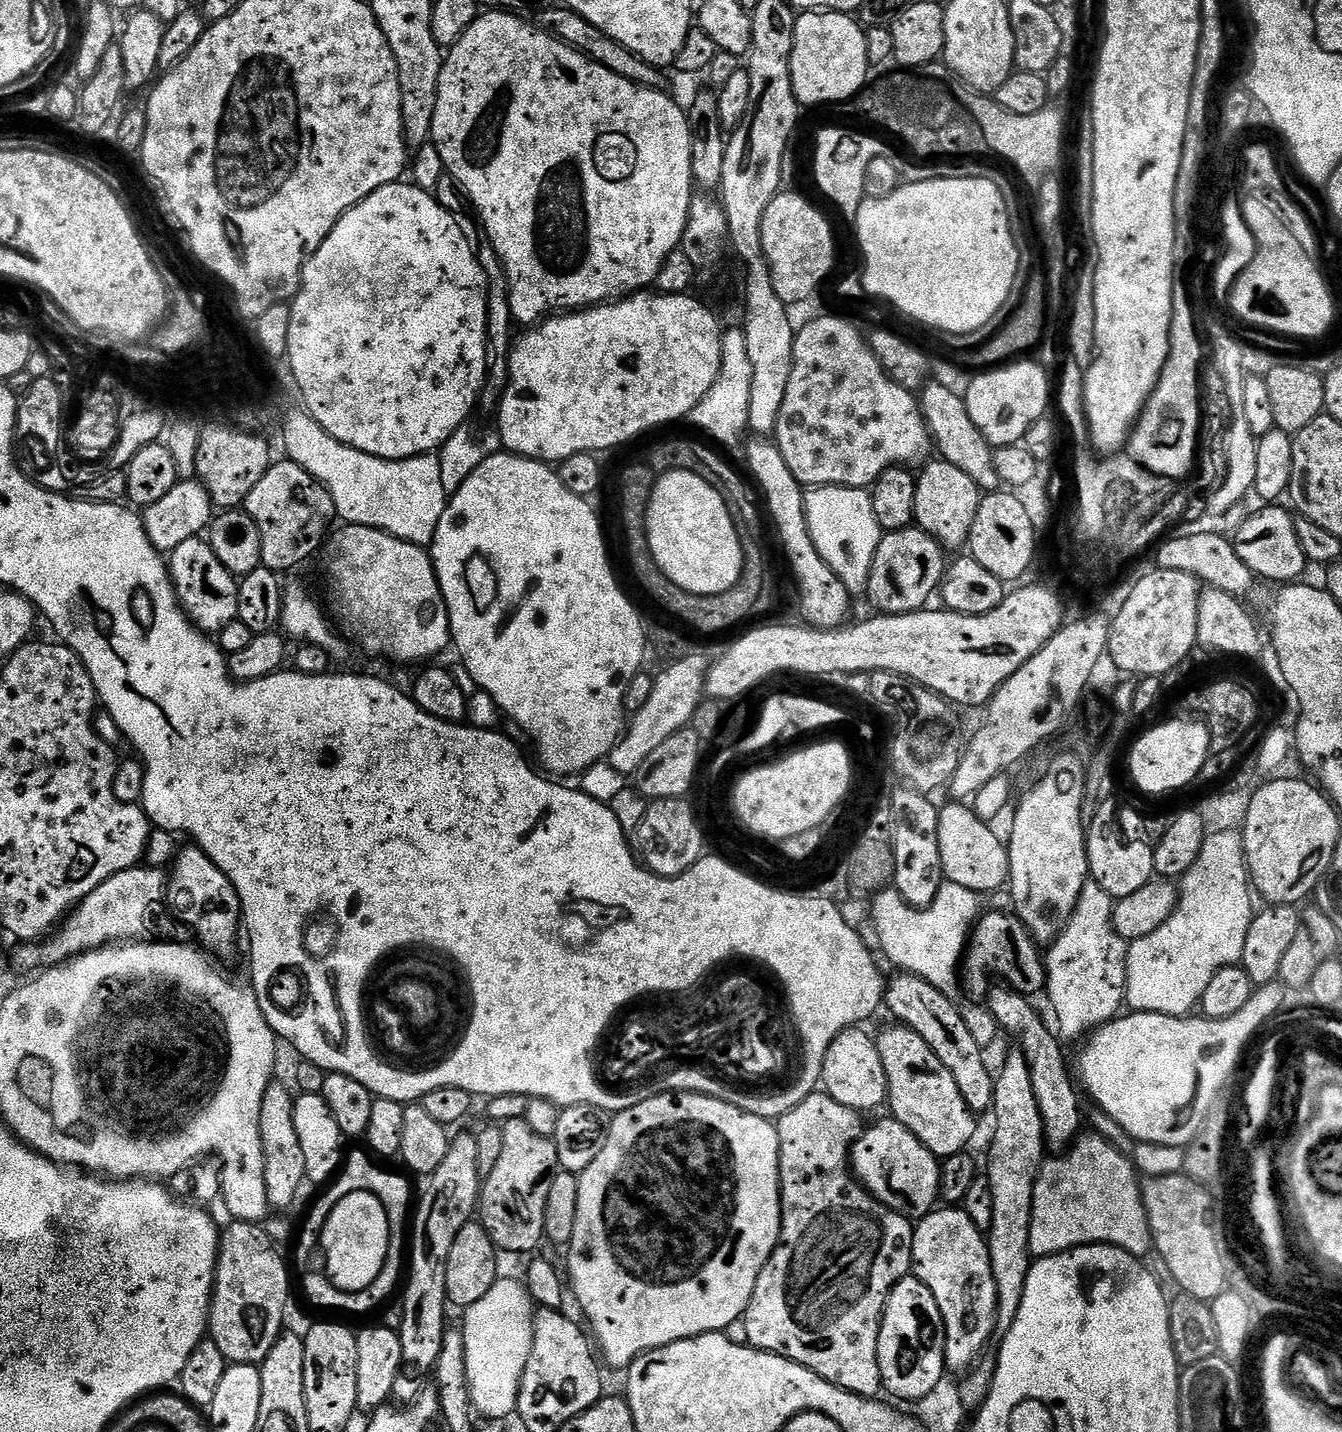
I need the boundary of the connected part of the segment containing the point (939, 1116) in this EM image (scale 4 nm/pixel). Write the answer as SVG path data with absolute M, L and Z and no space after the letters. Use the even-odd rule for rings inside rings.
M904 1025L890 1026L892 1027L886 1029L880 1036L877 1035L875 1043L885 1072L886 1104L892 1107L891 1119L906 1126L906 1130L910 1130L910 1134L914 1134L914 1138L918 1138L918 1142L922 1142L922 1146L926 1146L926 1150L930 1150L933 1156L947 1158L961 1155L976 1132L977 1117L963 1100L953 1075L938 1060L938 1056L926 1044L925 1039Z

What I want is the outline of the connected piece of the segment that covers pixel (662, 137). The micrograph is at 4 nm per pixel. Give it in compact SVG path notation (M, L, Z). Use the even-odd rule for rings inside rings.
M485 11L477 15L475 22L466 30L466 34L462 34L457 44L447 49L438 78L437 105L434 106L430 140L436 145L447 175L459 185L463 195L470 201L486 239L492 243L492 249L504 268L513 321L517 325L535 326L553 314L595 308L598 304L619 300L655 285L658 270L662 270L662 262L666 262L671 252L680 248L694 185L690 126L687 111L683 107L680 109L661 90L645 88L643 84L635 84L614 74L607 63L600 61L599 64L575 52L570 45L527 24L523 18L523 15L511 11Z

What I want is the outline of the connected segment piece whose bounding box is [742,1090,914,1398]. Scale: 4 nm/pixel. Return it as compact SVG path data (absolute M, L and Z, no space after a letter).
M817 1090L806 1098L806 1102L798 1102L794 1110L790 1110L785 1116L775 1121L778 1130L778 1146L780 1147L780 1241L776 1243L776 1249L766 1262L766 1266L758 1274L758 1282L754 1286L754 1294L748 1303L748 1309L742 1317L744 1324L743 1339L759 1352L773 1352L787 1360L798 1362L814 1374L826 1378L834 1386L845 1388L859 1396L869 1398L879 1397L882 1392L880 1379L880 1367L878 1366L878 1338L880 1337L880 1323L884 1317L884 1307L888 1297L892 1295L892 1288L909 1275L912 1270L912 1233L914 1224L907 1216L901 1216L893 1212L885 1204L873 1198L865 1188L860 1187L850 1171L850 1153L852 1145L866 1127L865 1117L859 1111L850 1106L842 1106L823 1090Z

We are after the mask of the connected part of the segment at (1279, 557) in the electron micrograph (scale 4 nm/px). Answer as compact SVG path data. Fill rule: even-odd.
M1267 506L1261 512L1245 515L1242 526L1234 533L1234 547L1238 558L1242 558L1244 565L1252 571L1253 577L1264 580L1273 580L1276 586L1287 586L1293 582L1299 581L1300 576L1306 569L1304 551L1300 546L1300 537L1295 521L1292 522L1293 513L1287 512L1280 506Z

